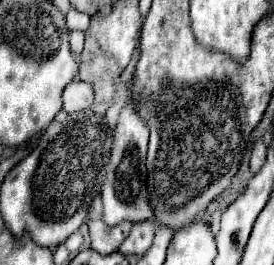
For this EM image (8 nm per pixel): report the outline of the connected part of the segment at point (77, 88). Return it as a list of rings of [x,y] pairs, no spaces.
[[[76,79],[64,89],[64,107],[62,109],[66,113],[88,109],[92,103],[94,103],[94,87],[92,87],[92,83]]]

